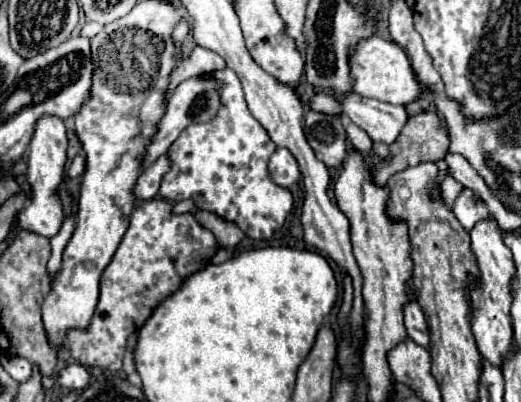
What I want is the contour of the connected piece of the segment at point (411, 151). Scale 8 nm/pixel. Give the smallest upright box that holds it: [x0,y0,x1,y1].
[373,111,449,185]

